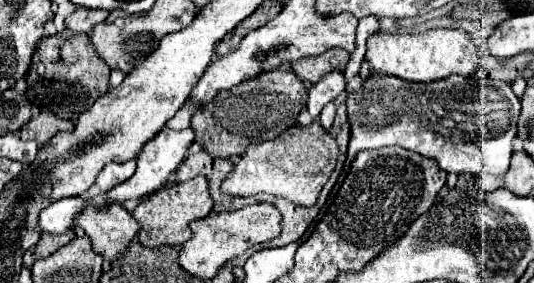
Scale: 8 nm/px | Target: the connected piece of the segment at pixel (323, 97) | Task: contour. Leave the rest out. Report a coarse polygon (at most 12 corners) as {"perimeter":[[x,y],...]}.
{"perimeter":[[332,72],[308,90],[308,112],[322,108],[344,92],[344,74]]}

